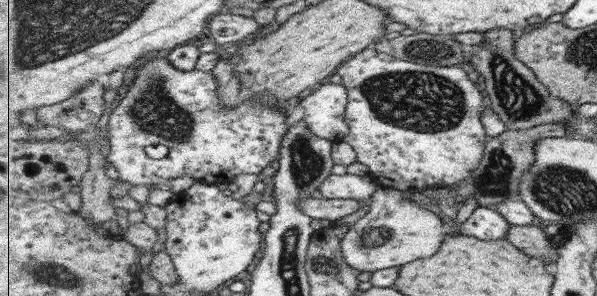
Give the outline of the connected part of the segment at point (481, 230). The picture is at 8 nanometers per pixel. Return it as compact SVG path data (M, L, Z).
M478 206L465 222L458 226L458 232L480 240L502 240L510 230L510 223L502 213L487 206Z

